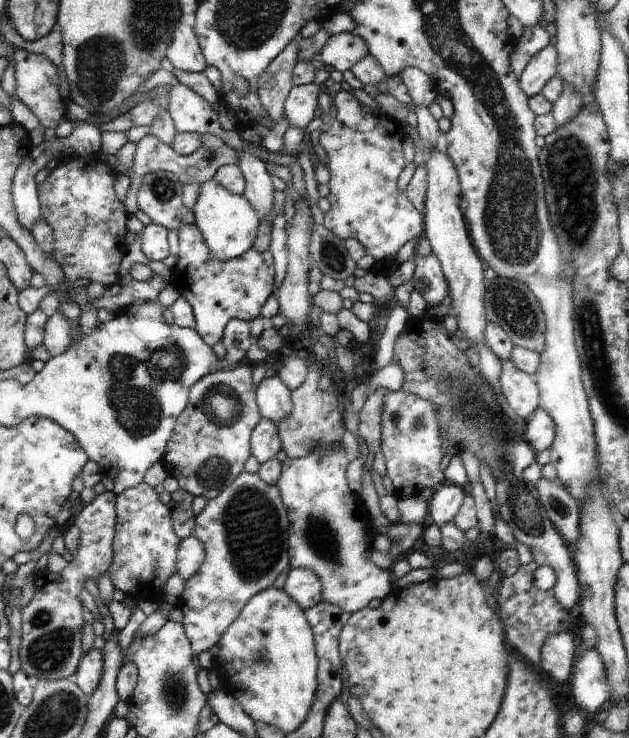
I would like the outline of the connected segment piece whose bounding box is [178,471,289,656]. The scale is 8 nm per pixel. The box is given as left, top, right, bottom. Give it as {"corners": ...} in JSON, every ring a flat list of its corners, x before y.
{"corners":[[244,471,214,500,210,499,202,512,195,515,192,531,204,546,205,559,200,570,184,581,179,608,184,612,183,626,198,656,218,644,224,631,238,618,242,608,252,596,273,586,274,580,288,568,288,520,283,496,277,484,266,483,258,473]]}

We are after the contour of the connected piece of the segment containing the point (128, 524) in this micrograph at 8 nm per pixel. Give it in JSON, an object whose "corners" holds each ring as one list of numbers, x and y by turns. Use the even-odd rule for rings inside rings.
{"corners":[[143,482,124,489,117,498,116,562,112,562,112,570,108,570,112,584,116,590,138,602,152,600,161,604,166,580,176,574,178,544,182,544,179,535,172,530,171,510,160,502,154,489]]}

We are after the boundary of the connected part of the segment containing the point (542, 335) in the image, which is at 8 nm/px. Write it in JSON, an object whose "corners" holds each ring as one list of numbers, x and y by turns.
{"corners":[[500,276,486,281,484,310,486,310,487,320,499,324,508,333,516,347,540,353,546,348,547,325,543,307,540,306,531,288,523,282]]}

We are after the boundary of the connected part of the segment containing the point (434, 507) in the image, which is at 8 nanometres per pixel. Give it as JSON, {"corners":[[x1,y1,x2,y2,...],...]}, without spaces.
{"corners":[[444,482,443,485,440,485,433,492,432,500,429,501,428,512,430,512,432,522,440,526,440,524,452,521,467,493,466,488,456,484]]}

